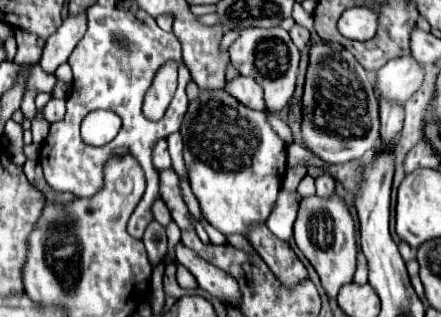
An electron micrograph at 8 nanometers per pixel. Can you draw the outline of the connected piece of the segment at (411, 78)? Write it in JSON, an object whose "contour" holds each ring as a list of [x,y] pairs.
{"contour":[[[400,56],[376,72],[376,88],[382,98],[404,104],[420,86],[424,68],[412,56]]]}

